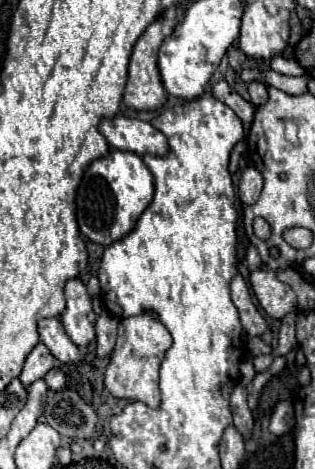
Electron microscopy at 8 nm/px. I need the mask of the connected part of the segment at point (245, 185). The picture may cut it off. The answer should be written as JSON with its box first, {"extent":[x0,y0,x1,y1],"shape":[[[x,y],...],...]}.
{"extent":[240,166,264,204],"shape":[[[254,166],[246,168],[240,176],[240,200],[244,204],[254,204],[262,194],[262,186],[264,186],[262,174]]]}

